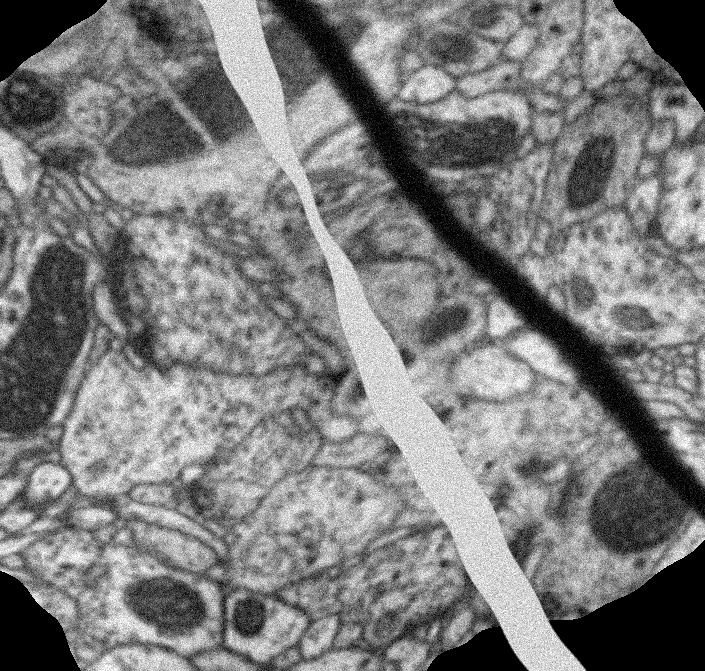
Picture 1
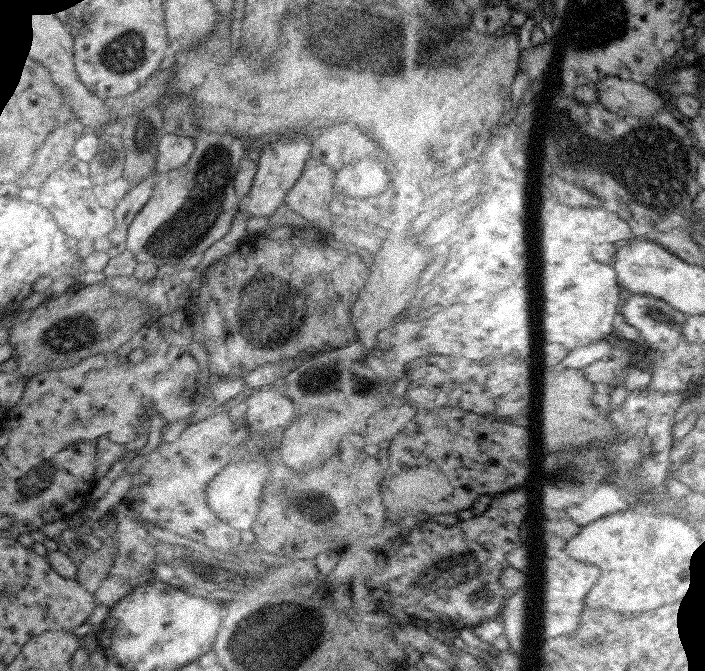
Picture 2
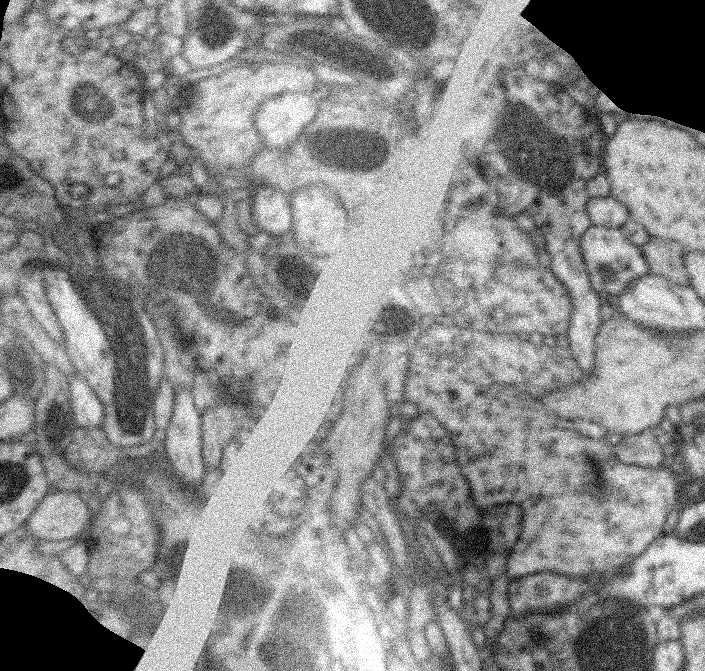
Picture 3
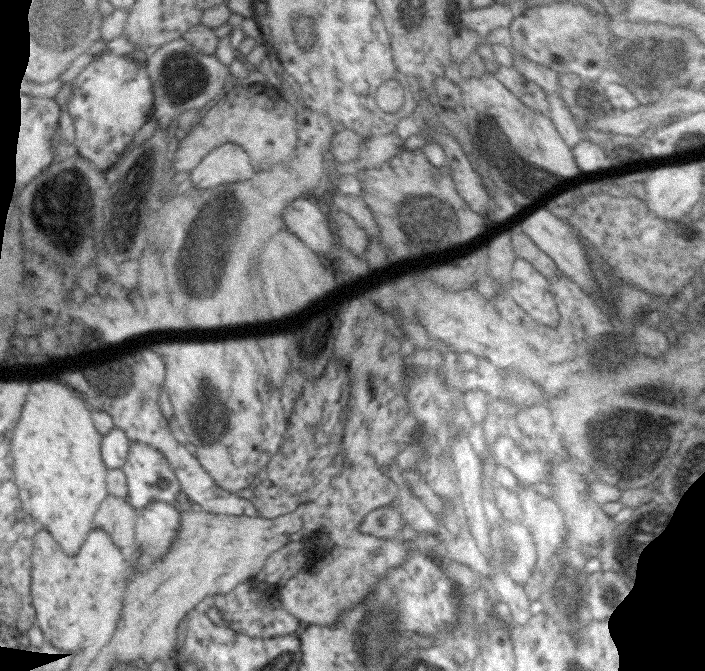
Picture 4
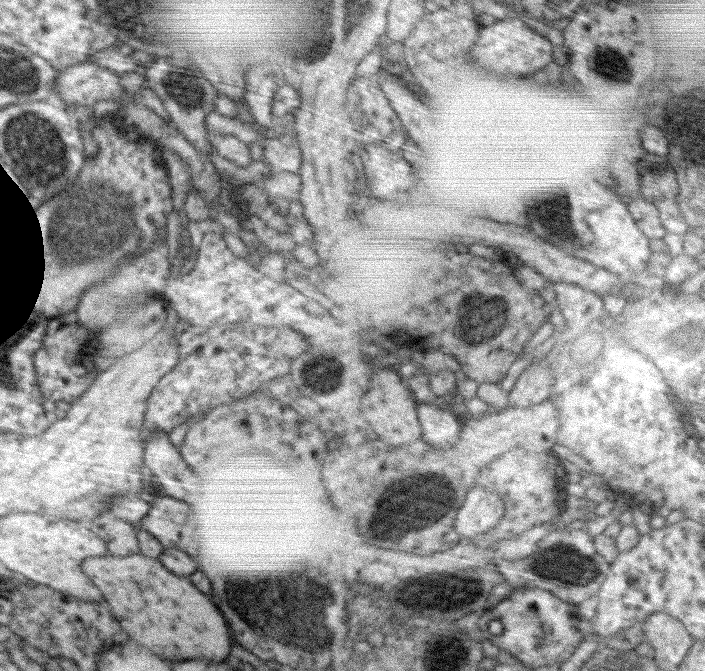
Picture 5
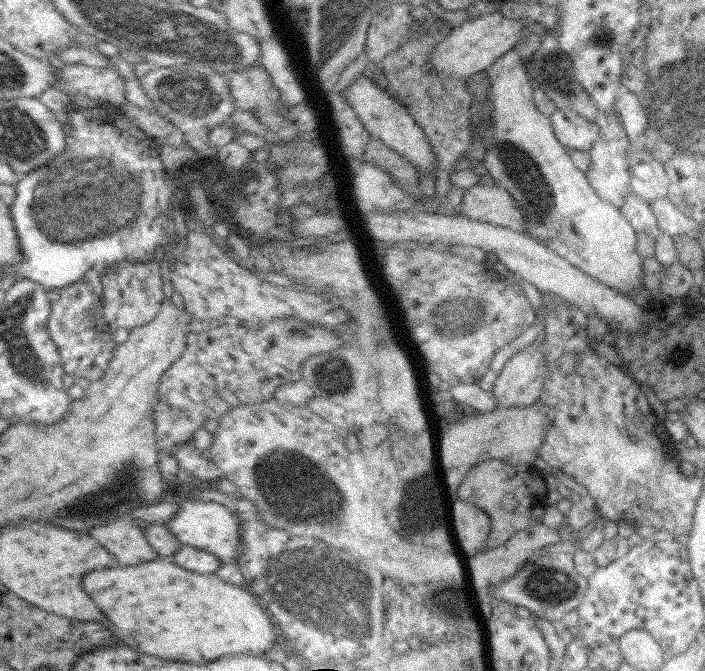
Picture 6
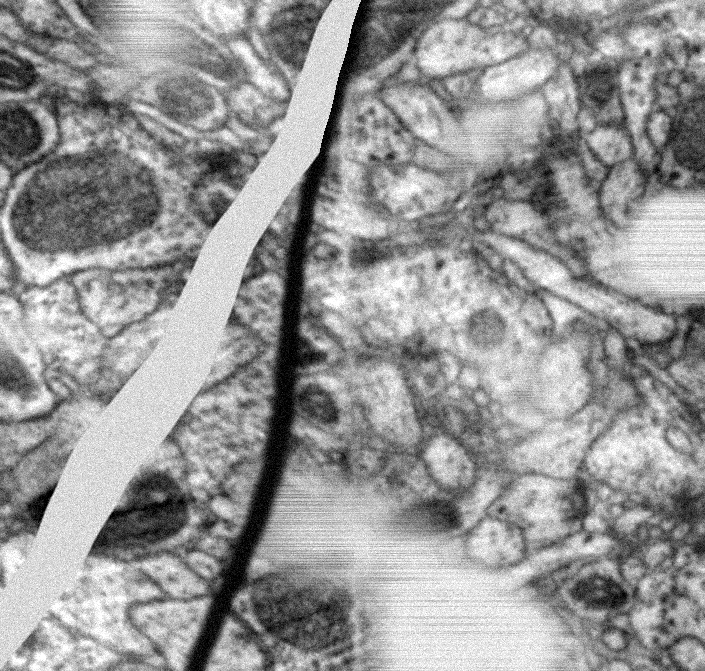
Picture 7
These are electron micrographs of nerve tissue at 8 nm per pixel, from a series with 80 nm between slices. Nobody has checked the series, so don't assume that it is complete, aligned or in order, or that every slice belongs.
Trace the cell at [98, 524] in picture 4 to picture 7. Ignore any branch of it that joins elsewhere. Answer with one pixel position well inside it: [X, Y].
[178, 581]

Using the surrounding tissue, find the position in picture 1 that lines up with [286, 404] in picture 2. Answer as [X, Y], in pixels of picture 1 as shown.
[494, 321]

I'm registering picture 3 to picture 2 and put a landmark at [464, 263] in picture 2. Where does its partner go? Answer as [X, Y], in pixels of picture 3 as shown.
[407, 458]

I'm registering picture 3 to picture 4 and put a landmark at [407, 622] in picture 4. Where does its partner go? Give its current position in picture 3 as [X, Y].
[569, 603]

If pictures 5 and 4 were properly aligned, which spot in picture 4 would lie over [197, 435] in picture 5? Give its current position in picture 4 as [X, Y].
[240, 475]

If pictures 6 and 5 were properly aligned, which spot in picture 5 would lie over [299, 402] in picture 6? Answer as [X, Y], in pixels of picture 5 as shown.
[281, 399]

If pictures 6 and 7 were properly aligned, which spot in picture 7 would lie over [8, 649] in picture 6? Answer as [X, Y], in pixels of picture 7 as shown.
[40, 670]

